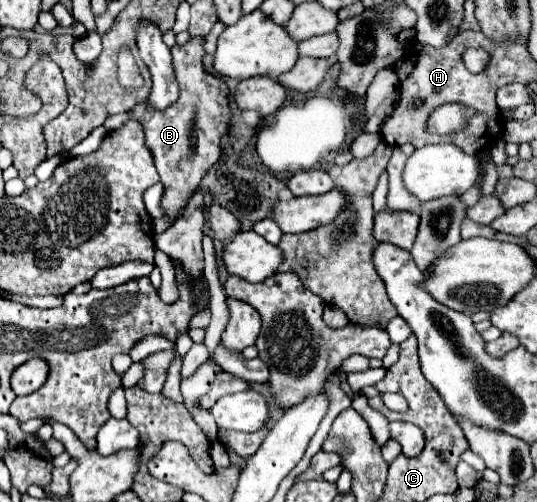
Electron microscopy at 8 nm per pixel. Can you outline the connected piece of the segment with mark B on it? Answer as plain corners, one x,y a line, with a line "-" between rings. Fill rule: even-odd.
190,38
184,46
172,46
172,66
174,76
180,88
180,96
176,104
166,110
154,110
146,102
138,102
128,110
132,120
138,120
144,128
146,146
152,152
156,170
160,174
160,182
164,184
164,196
160,200
160,208
170,224
180,218
184,204
188,204
192,192
200,188
202,176
210,170
210,166
220,158
220,138
228,132
230,122
230,106
228,106
228,88
222,78
208,74
202,66
204,56
202,38

